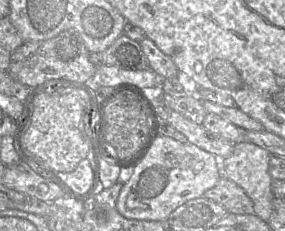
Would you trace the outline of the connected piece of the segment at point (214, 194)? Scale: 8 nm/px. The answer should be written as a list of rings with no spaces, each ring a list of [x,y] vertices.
[[[222,176],[219,182],[203,196],[221,205],[229,213],[255,214],[250,197],[240,186],[225,176]]]

